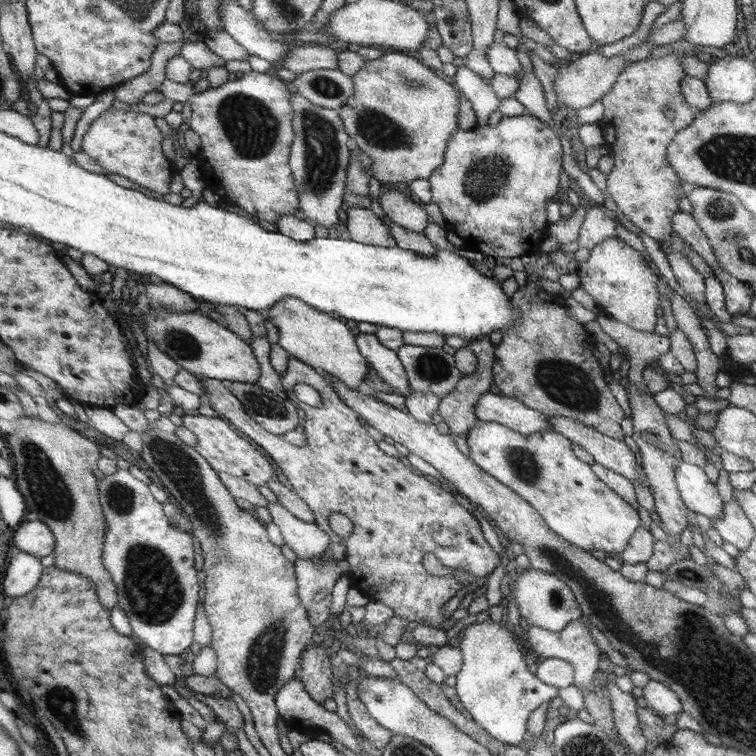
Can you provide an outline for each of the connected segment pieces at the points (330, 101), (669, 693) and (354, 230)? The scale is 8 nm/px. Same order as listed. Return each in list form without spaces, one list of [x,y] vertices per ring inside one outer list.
[[[316,69],[298,75],[292,82],[295,92],[316,106],[338,111],[354,92],[354,83],[340,69]]]
[[[650,679],[646,684],[642,705],[654,711],[657,715],[666,717],[668,715],[680,715],[684,710],[684,704],[678,699],[676,692],[664,683],[655,682]]]
[[[351,207],[345,209],[344,215],[353,242],[385,248],[397,246],[388,226],[370,209]]]

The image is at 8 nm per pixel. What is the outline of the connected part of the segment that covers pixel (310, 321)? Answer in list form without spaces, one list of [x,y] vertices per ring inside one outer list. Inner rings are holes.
[[[284,297],[274,306],[266,310],[267,316],[278,330],[279,343],[290,356],[310,365],[323,374],[334,375],[350,389],[358,390],[364,376],[368,378],[368,364],[365,356],[360,356],[360,348],[356,346],[357,339],[344,320],[334,320],[328,313],[320,312],[316,307],[302,302],[302,299]]]

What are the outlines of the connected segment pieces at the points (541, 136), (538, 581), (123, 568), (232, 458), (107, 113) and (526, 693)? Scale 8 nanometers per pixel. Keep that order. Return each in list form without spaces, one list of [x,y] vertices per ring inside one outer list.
[[[534,115],[524,116],[503,116],[496,126],[490,126],[488,123],[482,127],[476,126],[469,131],[460,129],[454,131],[454,136],[450,137],[450,142],[446,147],[445,161],[441,168],[438,168],[433,176],[427,178],[431,182],[432,200],[437,204],[444,215],[446,224],[448,224],[454,233],[464,240],[465,249],[479,252],[487,257],[494,258],[516,258],[525,255],[536,255],[548,247],[547,238],[550,238],[550,222],[548,222],[548,204],[550,200],[558,194],[558,182],[560,182],[560,172],[562,172],[562,146],[558,136],[542,124],[538,117]]]
[[[528,568],[510,585],[510,594],[514,595],[520,617],[525,618],[528,624],[550,630],[550,632],[560,632],[570,620],[578,620],[583,612],[576,601],[572,589],[557,576],[549,572]]]
[[[118,469],[114,474],[103,475],[98,483],[100,505],[108,523],[102,550],[104,569],[110,573],[116,593],[118,606],[130,619],[132,632],[144,641],[147,648],[160,654],[179,655],[193,642],[194,614],[200,600],[200,582],[194,568],[194,542],[189,533],[172,527],[171,519],[166,516],[162,504],[154,500],[148,486],[136,480],[130,471]]]
[[[183,414],[180,417],[182,418],[182,426],[196,435],[198,453],[206,458],[206,461],[210,463],[214,470],[217,470],[220,474],[230,474],[254,484],[269,502],[272,502],[272,504],[279,503],[276,496],[269,490],[270,480],[276,480],[277,478],[274,467],[250,444],[246,437],[239,434],[231,424],[227,424],[224,418],[220,418],[220,416],[208,417],[200,414],[197,416]]]
[[[110,107],[92,121],[83,137],[81,150],[97,160],[105,172],[120,174],[141,187],[163,195],[168,194],[172,183],[172,170],[170,162],[162,154],[164,136],[156,126],[155,119],[145,113]]]
[[[490,618],[479,623],[468,625],[460,630],[463,636],[460,637],[460,651],[462,651],[463,664],[460,672],[456,675],[458,697],[462,706],[470,713],[472,719],[488,734],[500,742],[511,746],[521,746],[527,739],[526,724],[530,714],[541,704],[548,703],[555,697],[559,697],[558,688],[549,686],[541,679],[536,678],[532,672],[528,672],[528,666],[522,658],[522,652],[518,650],[518,642],[514,648],[514,638],[512,634],[502,628],[497,622],[492,622]]]

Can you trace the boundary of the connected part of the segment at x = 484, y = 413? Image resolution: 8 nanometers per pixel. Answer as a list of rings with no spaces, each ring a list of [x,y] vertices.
[[[490,391],[482,394],[474,404],[474,413],[478,422],[502,423],[523,435],[550,430],[550,423],[544,413],[526,406],[519,400]]]

